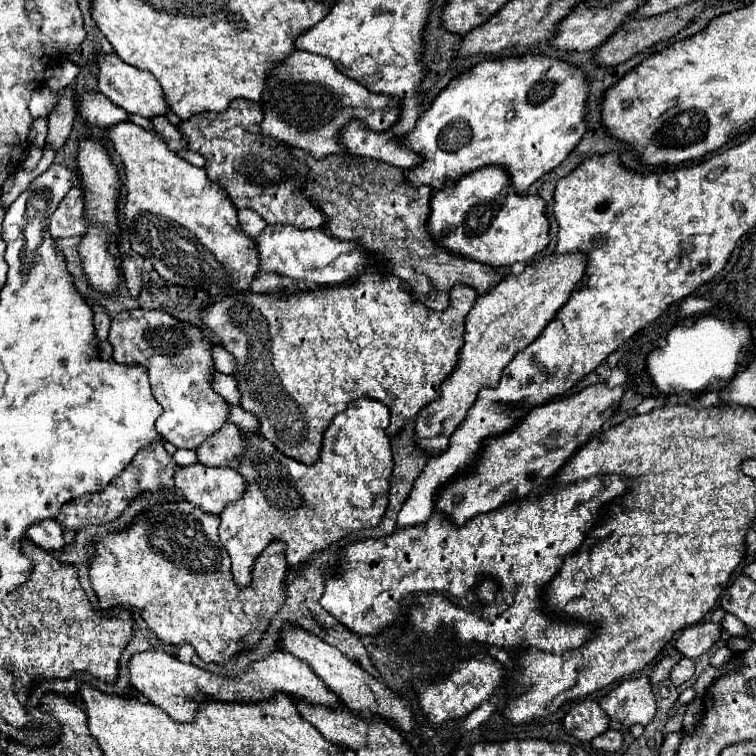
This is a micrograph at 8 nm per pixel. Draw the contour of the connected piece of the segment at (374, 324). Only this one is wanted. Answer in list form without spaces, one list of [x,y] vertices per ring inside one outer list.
[[[361,276],[355,282],[345,282],[341,288],[325,288],[325,290],[315,290],[315,292],[305,292],[305,294],[293,294],[287,296],[283,292],[279,294],[253,294],[247,292],[237,300],[233,298],[225,298],[215,302],[213,306],[209,306],[207,310],[201,312],[203,322],[207,324],[207,328],[213,332],[213,336],[217,338],[217,342],[229,350],[235,358],[237,358],[237,374],[235,380],[239,384],[241,390],[241,406],[243,410],[249,410],[253,414],[259,416],[261,420],[261,434],[273,442],[275,448],[279,448],[279,452],[285,452],[289,458],[303,462],[303,464],[311,464],[313,460],[317,460],[319,452],[321,452],[321,432],[325,432],[325,426],[329,426],[329,420],[333,420],[333,416],[337,412],[343,412],[349,402],[357,400],[357,398],[373,398],[383,402],[385,406],[389,406],[391,410],[391,423],[386,429],[390,438],[396,436],[403,430],[403,426],[409,420],[415,420],[417,414],[421,412],[421,408],[425,404],[431,404],[433,400],[437,400],[437,396],[441,396],[441,384],[447,380],[449,372],[453,372],[453,368],[457,366],[457,354],[461,350],[463,340],[463,326],[465,326],[465,318],[469,314],[469,310],[473,308],[475,300],[479,298],[479,294],[463,284],[457,284],[451,290],[451,306],[445,312],[435,312],[429,310],[423,302],[417,300],[417,296],[413,294],[409,285],[397,276]]]

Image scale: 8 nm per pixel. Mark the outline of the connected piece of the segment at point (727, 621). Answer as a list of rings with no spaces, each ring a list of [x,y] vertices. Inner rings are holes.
[[[726,613],[721,625],[732,636],[745,637],[748,632],[748,628],[745,624],[736,616],[729,613]]]

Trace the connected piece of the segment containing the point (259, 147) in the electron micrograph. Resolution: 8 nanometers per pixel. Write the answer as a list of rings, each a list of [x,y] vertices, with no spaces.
[[[237,98],[229,104],[229,108],[221,114],[197,114],[185,122],[181,122],[181,132],[189,138],[189,150],[191,152],[199,152],[201,156],[207,158],[207,176],[209,180],[217,182],[221,188],[227,190],[231,202],[235,204],[235,208],[251,208],[255,212],[259,212],[269,224],[289,224],[301,230],[307,228],[325,228],[327,224],[327,216],[319,210],[317,204],[313,204],[313,200],[309,200],[309,196],[305,196],[303,186],[307,182],[307,174],[309,168],[307,164],[299,162],[291,152],[287,144],[281,144],[279,140],[269,140],[269,136],[261,136],[261,104],[245,100],[245,98]]]

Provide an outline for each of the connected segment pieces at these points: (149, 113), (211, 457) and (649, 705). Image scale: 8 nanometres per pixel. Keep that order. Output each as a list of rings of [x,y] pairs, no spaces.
[[[99,54],[97,66],[99,66],[99,90],[101,90],[101,94],[105,94],[115,106],[123,108],[125,112],[141,114],[141,116],[151,120],[153,116],[165,116],[171,110],[167,100],[165,100],[165,94],[161,92],[153,74],[139,70],[131,64],[125,64],[115,54]]]
[[[227,422],[217,434],[207,438],[199,448],[197,456],[199,462],[205,466],[219,466],[219,468],[237,468],[239,456],[247,452],[247,444],[241,438],[241,432],[235,424]]]
[[[647,676],[623,680],[605,698],[601,698],[599,704],[611,720],[617,720],[627,728],[633,724],[645,726],[655,716],[655,696]]]

